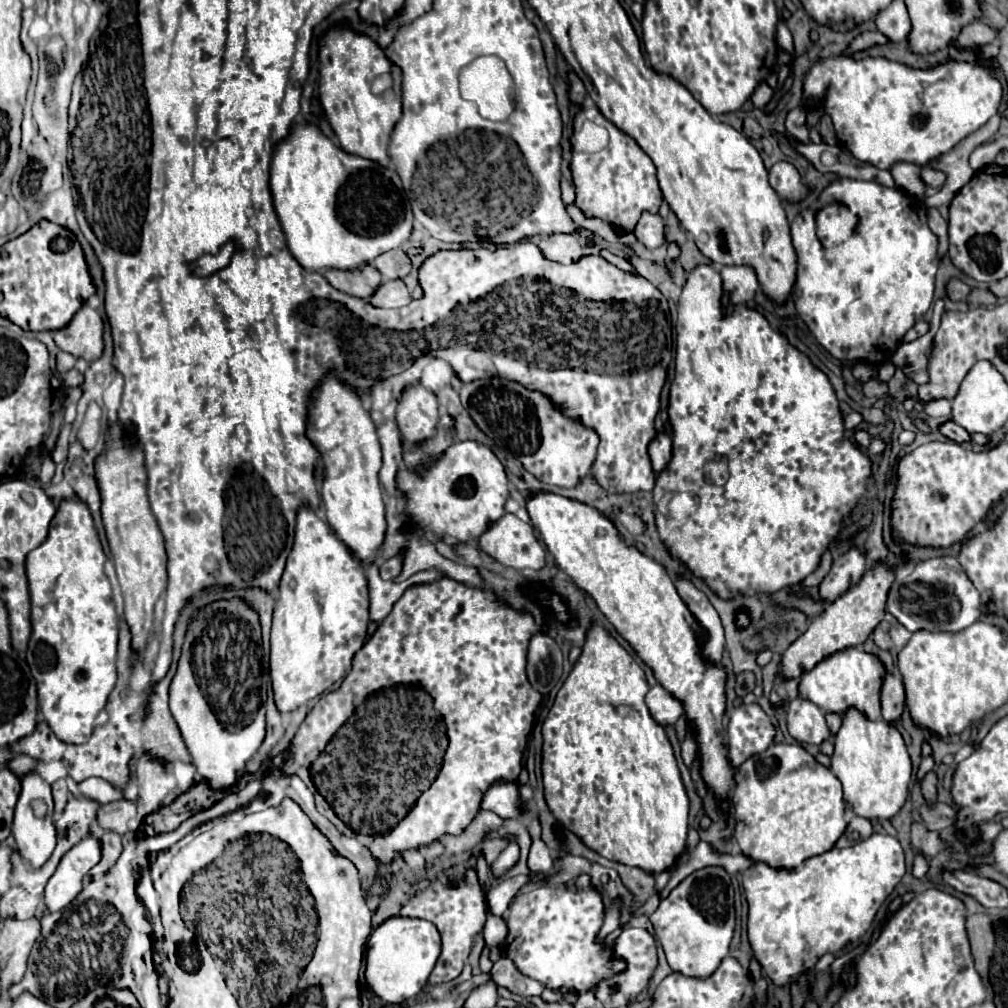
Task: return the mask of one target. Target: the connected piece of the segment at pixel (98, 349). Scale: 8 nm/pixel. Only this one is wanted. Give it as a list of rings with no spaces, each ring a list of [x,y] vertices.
[[[83,306],[67,326],[53,332],[53,340],[59,350],[93,362],[103,354],[103,320],[93,308]]]

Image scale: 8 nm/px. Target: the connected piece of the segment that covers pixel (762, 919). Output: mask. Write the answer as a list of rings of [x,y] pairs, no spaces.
[[[871,834],[867,840],[863,840],[863,842],[855,844],[855,846],[849,846],[849,848],[831,848],[831,850],[819,854],[819,856],[807,858],[801,866],[793,868],[791,872],[789,872],[787,868],[773,868],[773,866],[769,866],[769,864],[765,864],[765,862],[757,862],[757,864],[749,866],[749,868],[743,872],[743,888],[745,888],[747,908],[749,908],[749,914],[747,914],[747,936],[749,936],[749,944],[751,944],[751,948],[753,948],[753,954],[755,954],[757,962],[759,962],[761,968],[763,968],[763,974],[765,974],[773,984],[785,986],[785,984],[791,982],[791,978],[795,978],[795,976],[799,976],[799,974],[803,974],[803,972],[809,972],[823,954],[827,954],[827,952],[837,954],[837,952],[841,952],[847,944],[857,942],[857,940],[869,930],[869,926],[871,926],[877,910],[879,910],[881,904],[887,900],[887,896],[893,892],[893,888],[895,888],[897,882],[903,878],[903,874],[905,874],[903,848],[901,848],[901,844],[897,842],[897,838],[893,838],[893,836],[889,836],[889,834]]]

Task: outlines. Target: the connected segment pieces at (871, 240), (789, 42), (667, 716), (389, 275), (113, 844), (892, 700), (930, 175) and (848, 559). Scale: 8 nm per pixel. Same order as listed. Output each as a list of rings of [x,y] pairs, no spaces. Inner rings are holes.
[[[841,178],[825,188],[811,208],[801,210],[791,224],[791,236],[797,250],[797,280],[791,296],[799,318],[807,324],[817,342],[839,360],[861,360],[877,368],[891,362],[891,356],[903,342],[905,332],[923,318],[933,302],[939,256],[937,236],[927,226],[925,202],[905,194],[899,188],[885,188],[875,182]],[[833,200],[857,212],[859,224],[855,234],[845,244],[837,246],[835,250],[825,250],[815,236],[815,212]]]
[[[783,22],[777,24],[777,44],[785,46],[787,52],[793,52],[793,38],[791,38],[791,32],[787,30],[787,26]]]
[[[659,684],[653,686],[647,692],[645,698],[647,706],[649,706],[649,714],[651,718],[661,724],[661,726],[671,726],[679,720],[679,716],[683,714],[683,706],[679,700],[675,700],[667,690],[663,690]]]
[[[395,248],[395,250],[389,250],[389,252],[379,254],[379,256],[373,260],[373,266],[381,272],[383,280],[403,278],[403,276],[407,276],[409,270],[411,270],[411,262],[409,262],[407,254],[405,254],[401,248]]]
[[[105,832],[101,836],[101,860],[91,868],[91,876],[107,872],[121,854],[121,836],[117,832]]]
[[[885,674],[881,686],[881,714],[887,722],[897,720],[905,710],[905,690],[903,680],[895,674]]]
[[[929,166],[921,168],[921,178],[925,180],[927,186],[933,186],[933,188],[941,188],[943,182],[945,182],[945,174],[941,170],[935,170],[935,168],[929,168]]]
[[[859,548],[849,550],[839,560],[833,562],[831,572],[819,584],[819,596],[825,602],[837,600],[851,586],[855,586],[865,574],[865,554]]]

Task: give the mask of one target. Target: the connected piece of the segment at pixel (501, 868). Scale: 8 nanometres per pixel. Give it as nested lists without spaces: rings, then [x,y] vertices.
[[[509,842],[509,846],[501,852],[501,856],[495,860],[495,864],[491,866],[491,874],[497,878],[497,876],[503,876],[519,858],[519,846],[517,842]]]

